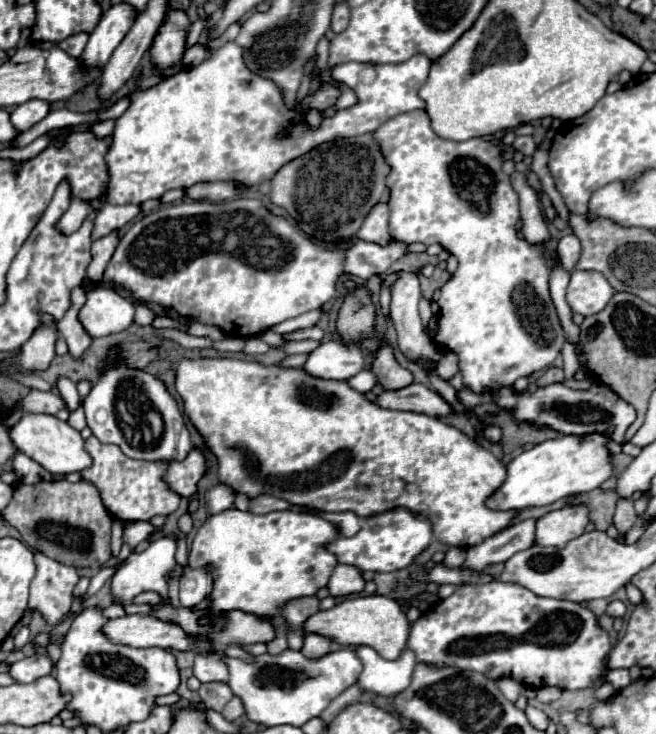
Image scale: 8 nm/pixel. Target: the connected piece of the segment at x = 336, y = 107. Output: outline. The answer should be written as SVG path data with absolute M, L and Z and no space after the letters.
M337 84L337 86L339 86L339 98L335 100L333 106L323 110L321 116L335 116L339 110L347 110L347 108L351 108L351 106L355 106L359 102L355 92L349 86L343 86L343 84Z

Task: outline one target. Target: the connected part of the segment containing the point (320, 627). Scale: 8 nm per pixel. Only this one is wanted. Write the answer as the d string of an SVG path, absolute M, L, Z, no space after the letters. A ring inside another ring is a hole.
M373 594L373 596L345 598L343 602L335 604L329 610L319 610L303 622L301 630L303 634L323 634L325 638L331 638L333 642L343 646L371 646L383 658L395 660L407 644L409 622L395 600Z

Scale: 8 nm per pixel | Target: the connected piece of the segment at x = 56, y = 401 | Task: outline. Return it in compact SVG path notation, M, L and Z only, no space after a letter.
M29 390L29 394L23 400L19 400L17 406L29 414L55 414L57 410L65 408L65 402L63 398L55 396L53 392Z

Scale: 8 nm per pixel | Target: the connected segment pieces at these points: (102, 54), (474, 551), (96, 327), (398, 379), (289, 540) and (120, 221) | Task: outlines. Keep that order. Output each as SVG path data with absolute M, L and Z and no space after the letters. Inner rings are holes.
M119 2L111 6L103 14L93 34L89 36L89 42L81 54L81 60L87 66L105 66L113 50L121 44L121 40L133 26L135 18L137 18L137 10L131 4Z
M533 518L523 520L511 528L501 530L499 534L483 540L481 544L471 546L467 550L467 558L465 558L463 566L473 568L473 570L485 570L491 564L507 562L507 558L511 558L519 550L531 548L533 540L535 540L535 522L537 520L533 520Z
M99 286L89 292L87 304L79 312L79 320L91 338L101 338L127 330L133 324L135 304L117 290Z
M383 346L373 356L371 370L379 376L379 382L385 390L397 390L413 382L413 374L397 364L397 360L393 358L393 350L389 346Z
M229 508L221 514L209 516L207 522L197 530L189 564L193 568L207 564L215 566L215 588L211 592L215 598L215 614L243 610L259 616L273 616L279 630L277 636L267 644L267 650L269 654L279 654L279 650L287 650L281 604L301 596L315 596L319 588L327 586L327 580L337 566L337 558L329 554L323 544L335 536L335 526L313 514L295 514L283 510L257 516Z
M103 204L103 208L99 210L95 222L93 222L93 230L91 230L91 242L125 228L135 216L141 214L141 206L139 204L123 204L123 206L113 206L113 204Z

